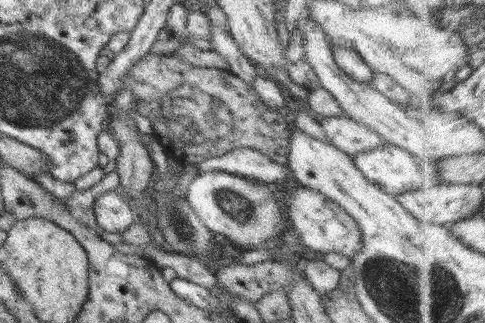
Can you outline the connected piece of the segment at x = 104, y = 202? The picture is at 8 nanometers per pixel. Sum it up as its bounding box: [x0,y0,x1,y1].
[94,192,136,233]

